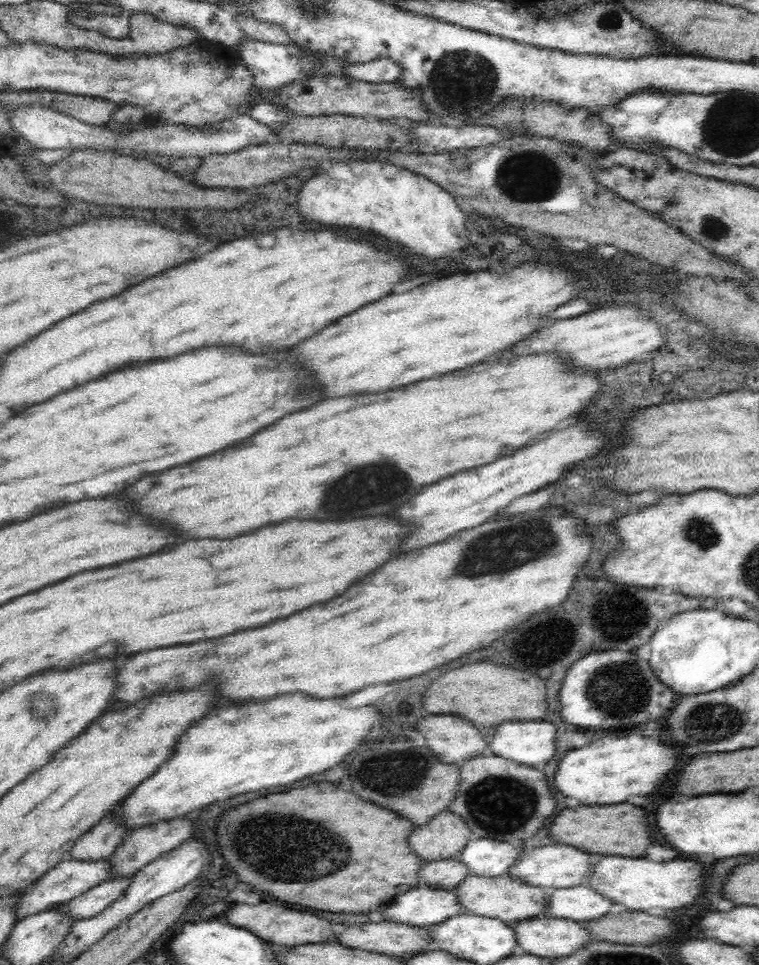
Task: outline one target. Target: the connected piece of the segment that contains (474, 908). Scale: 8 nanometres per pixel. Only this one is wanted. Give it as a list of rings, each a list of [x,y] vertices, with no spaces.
[[[506,874],[492,878],[466,875],[452,891],[456,902],[464,909],[464,912],[480,917],[496,918],[510,926],[547,912],[545,902],[548,890],[516,881]]]

